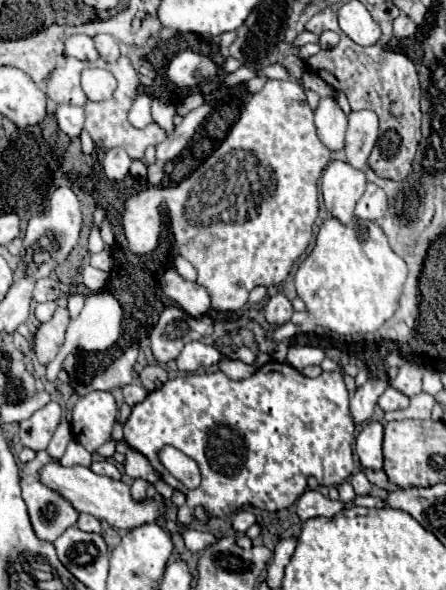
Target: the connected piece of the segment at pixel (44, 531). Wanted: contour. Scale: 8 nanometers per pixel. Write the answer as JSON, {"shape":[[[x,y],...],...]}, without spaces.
{"shape":[[[39,451],[37,457],[29,461],[23,469],[21,489],[37,537],[55,541],[65,529],[75,525],[79,513],[73,509],[71,503],[67,503],[61,495],[57,495],[39,481],[37,469],[41,469],[41,465],[49,461],[51,457],[47,455],[47,451]]]}

